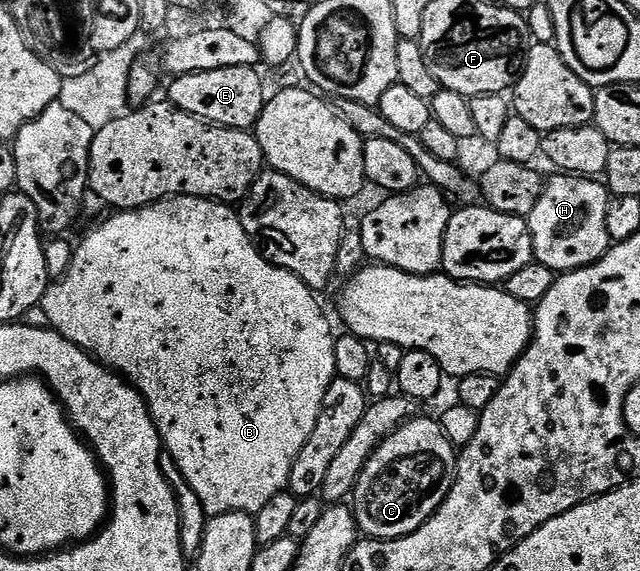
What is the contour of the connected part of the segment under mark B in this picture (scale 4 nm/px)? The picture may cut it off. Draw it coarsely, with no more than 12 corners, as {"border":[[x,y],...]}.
{"border":[[233,205],[111,215],[40,303],[206,516],[289,487],[336,334]]}

